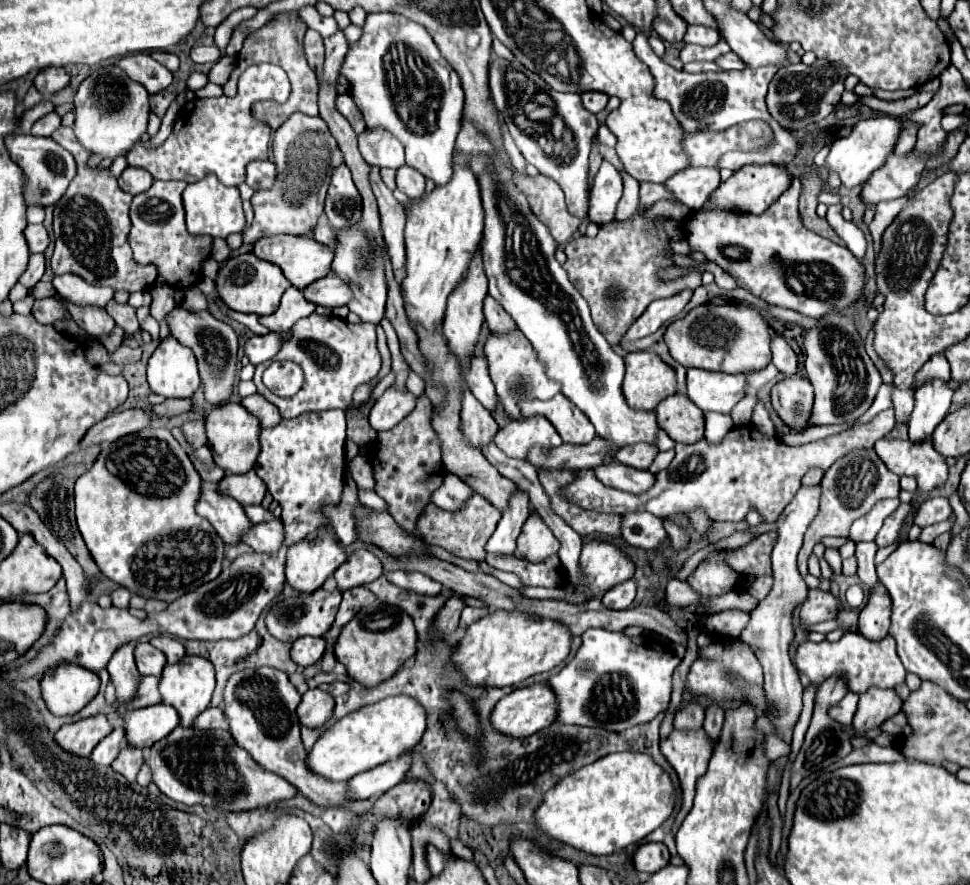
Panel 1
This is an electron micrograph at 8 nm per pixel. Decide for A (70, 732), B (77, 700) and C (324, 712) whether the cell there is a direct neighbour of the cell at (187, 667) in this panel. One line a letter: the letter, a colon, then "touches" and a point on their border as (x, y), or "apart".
A: apart
B: apart
C: apart

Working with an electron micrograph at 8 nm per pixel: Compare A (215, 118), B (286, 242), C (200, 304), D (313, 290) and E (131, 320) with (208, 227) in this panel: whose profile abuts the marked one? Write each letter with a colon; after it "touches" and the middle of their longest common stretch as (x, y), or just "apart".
A: touches (216, 177)
B: apart
C: apart
D: apart
E: apart

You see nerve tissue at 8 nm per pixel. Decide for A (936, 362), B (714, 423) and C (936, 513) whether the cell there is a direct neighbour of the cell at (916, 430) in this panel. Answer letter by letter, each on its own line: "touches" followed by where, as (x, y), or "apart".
A: touches (929, 381)
B: apart
C: apart

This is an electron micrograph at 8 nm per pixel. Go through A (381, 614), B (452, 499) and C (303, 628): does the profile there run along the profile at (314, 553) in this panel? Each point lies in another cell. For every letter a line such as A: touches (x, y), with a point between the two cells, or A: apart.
A: apart
B: apart
C: touches (311, 592)

